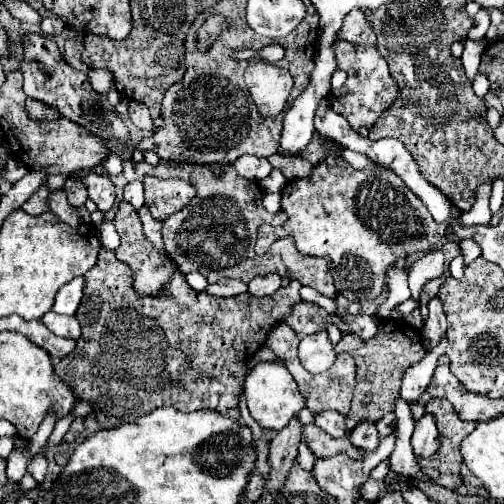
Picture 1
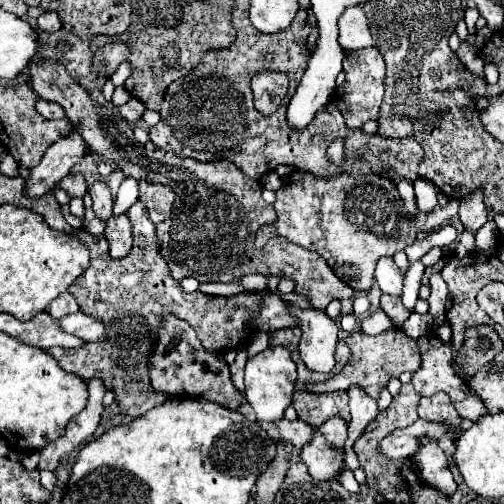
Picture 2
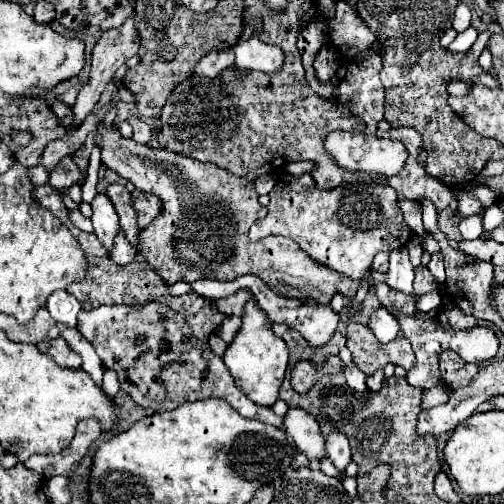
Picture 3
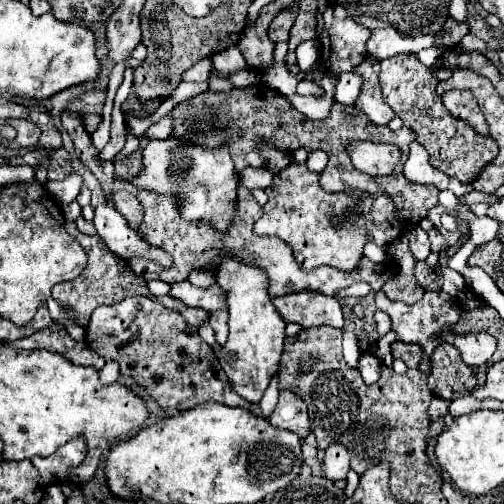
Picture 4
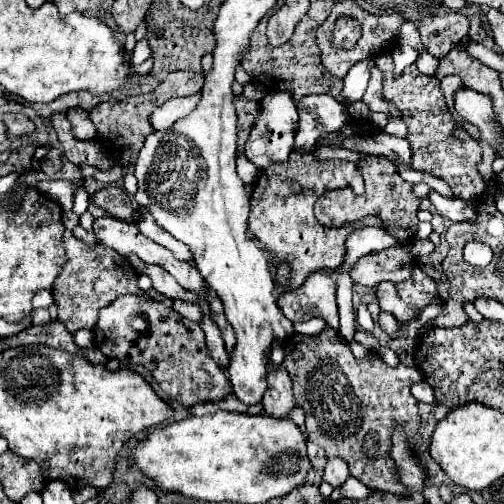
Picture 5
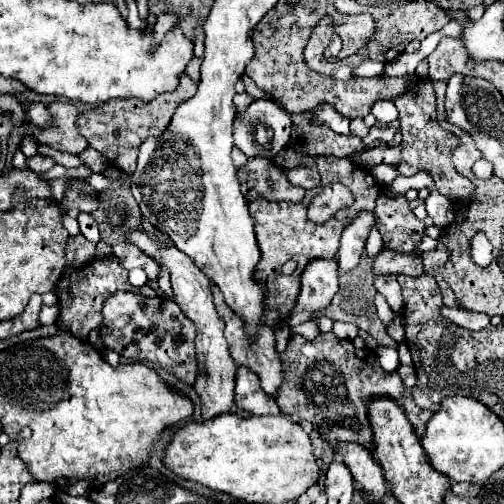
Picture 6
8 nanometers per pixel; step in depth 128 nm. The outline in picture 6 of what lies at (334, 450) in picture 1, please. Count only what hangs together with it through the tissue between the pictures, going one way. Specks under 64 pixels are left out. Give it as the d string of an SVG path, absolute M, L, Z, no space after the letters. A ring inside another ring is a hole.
M116 292L104 302L102 316L104 322L100 326L100 336L106 348L118 352L124 358L158 364L184 384L192 386L196 382L200 370L194 348L196 328L174 300L166 296L148 298L134 292Z

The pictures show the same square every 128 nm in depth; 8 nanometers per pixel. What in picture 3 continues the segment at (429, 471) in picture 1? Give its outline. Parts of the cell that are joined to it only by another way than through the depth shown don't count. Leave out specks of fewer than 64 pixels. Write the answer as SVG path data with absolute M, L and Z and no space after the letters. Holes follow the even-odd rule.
M434 386L430 390L424 390L424 396L422 396L422 408L434 408L434 406L440 406L440 404L446 404L448 402L448 394L450 390L446 386Z

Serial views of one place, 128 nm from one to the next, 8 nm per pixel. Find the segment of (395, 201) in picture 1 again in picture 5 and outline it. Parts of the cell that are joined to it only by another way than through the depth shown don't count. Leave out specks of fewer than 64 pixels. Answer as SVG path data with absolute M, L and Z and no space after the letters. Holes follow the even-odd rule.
M292 152L290 158L284 164L274 164L268 170L262 172L258 178L252 198L250 198L250 220L248 220L248 232L258 238L262 248L272 256L272 266L276 268L280 262L288 262L292 268L290 286L278 284L278 294L286 290L300 288L304 280L310 276L310 272L316 270L336 270L346 256L346 238L356 230L364 226L382 226L382 220L378 216L366 216L358 222L346 224L338 230L326 228L314 218L314 204L316 200L338 186L350 186L354 192L364 192L364 182L354 166L354 162L346 160L332 160L332 162L320 162L312 152L300 154ZM292 184L298 184L300 190L294 192Z

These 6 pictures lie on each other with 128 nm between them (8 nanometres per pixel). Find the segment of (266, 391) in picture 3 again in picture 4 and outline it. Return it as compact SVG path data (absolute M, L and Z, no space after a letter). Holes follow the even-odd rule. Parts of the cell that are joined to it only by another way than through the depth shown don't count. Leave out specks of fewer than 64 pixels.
M224 258L216 272L216 282L228 294L230 334L224 346L216 352L232 388L248 402L258 404L270 380L278 372L278 362L284 348L286 322L278 316L268 296L268 276L260 268L234 258Z

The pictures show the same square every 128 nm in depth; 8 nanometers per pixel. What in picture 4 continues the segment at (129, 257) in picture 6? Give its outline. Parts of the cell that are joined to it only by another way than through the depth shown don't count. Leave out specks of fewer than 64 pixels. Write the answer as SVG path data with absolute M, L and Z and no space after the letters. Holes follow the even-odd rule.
M178 282L178 284L170 284L170 286L172 286L170 296L184 300L186 306L202 308L202 310L208 310L208 312L226 310L226 308L228 308L224 290L222 290L220 286L196 288L196 286L190 284L190 282Z

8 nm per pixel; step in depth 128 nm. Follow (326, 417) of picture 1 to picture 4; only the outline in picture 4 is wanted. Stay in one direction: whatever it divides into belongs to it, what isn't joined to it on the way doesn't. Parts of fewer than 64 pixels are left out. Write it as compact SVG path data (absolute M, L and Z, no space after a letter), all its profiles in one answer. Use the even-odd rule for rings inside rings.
M330 444L326 448L326 458L324 458L324 476L330 480L342 480L346 478L350 470L350 456L348 450L342 444Z

